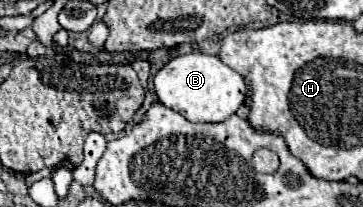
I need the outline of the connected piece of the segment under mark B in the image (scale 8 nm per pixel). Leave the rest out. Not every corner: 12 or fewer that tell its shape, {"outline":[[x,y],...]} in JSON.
{"outline":[[217,55],[171,59],[159,103],[219,123],[245,101],[243,77]]}

